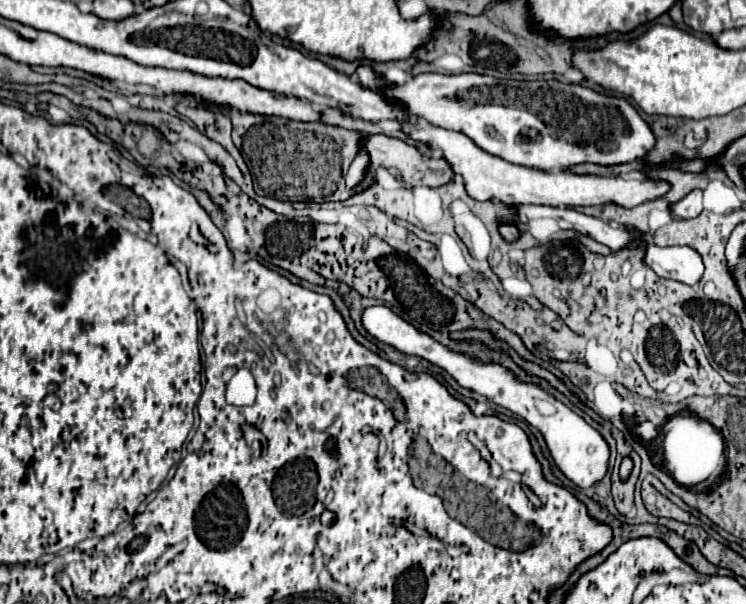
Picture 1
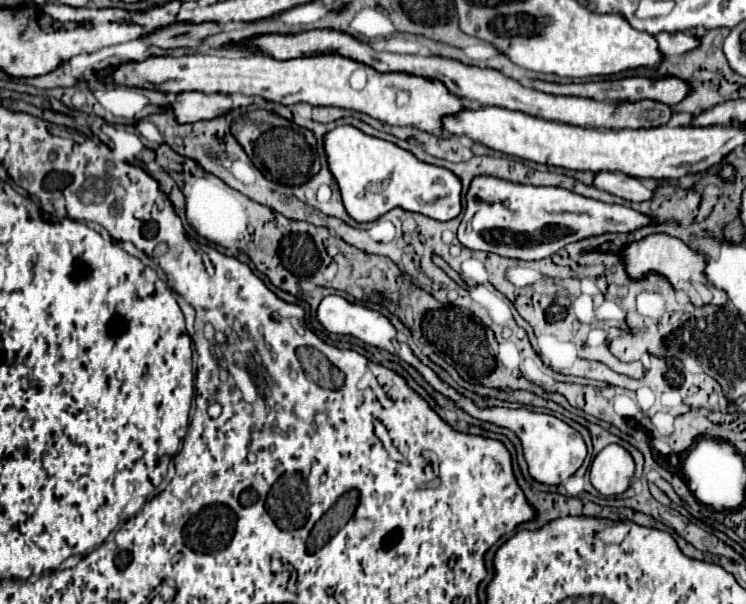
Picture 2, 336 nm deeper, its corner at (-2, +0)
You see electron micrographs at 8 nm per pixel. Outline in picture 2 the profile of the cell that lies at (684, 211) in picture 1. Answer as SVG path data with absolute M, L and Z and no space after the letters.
M601 171L597 173L595 177L595 187L611 193L611 195L617 195L617 197L623 197L627 201L651 201L653 199L653 191L645 185L641 185L639 179L635 177L629 177L629 175L623 175L623 173L611 173L611 171Z

